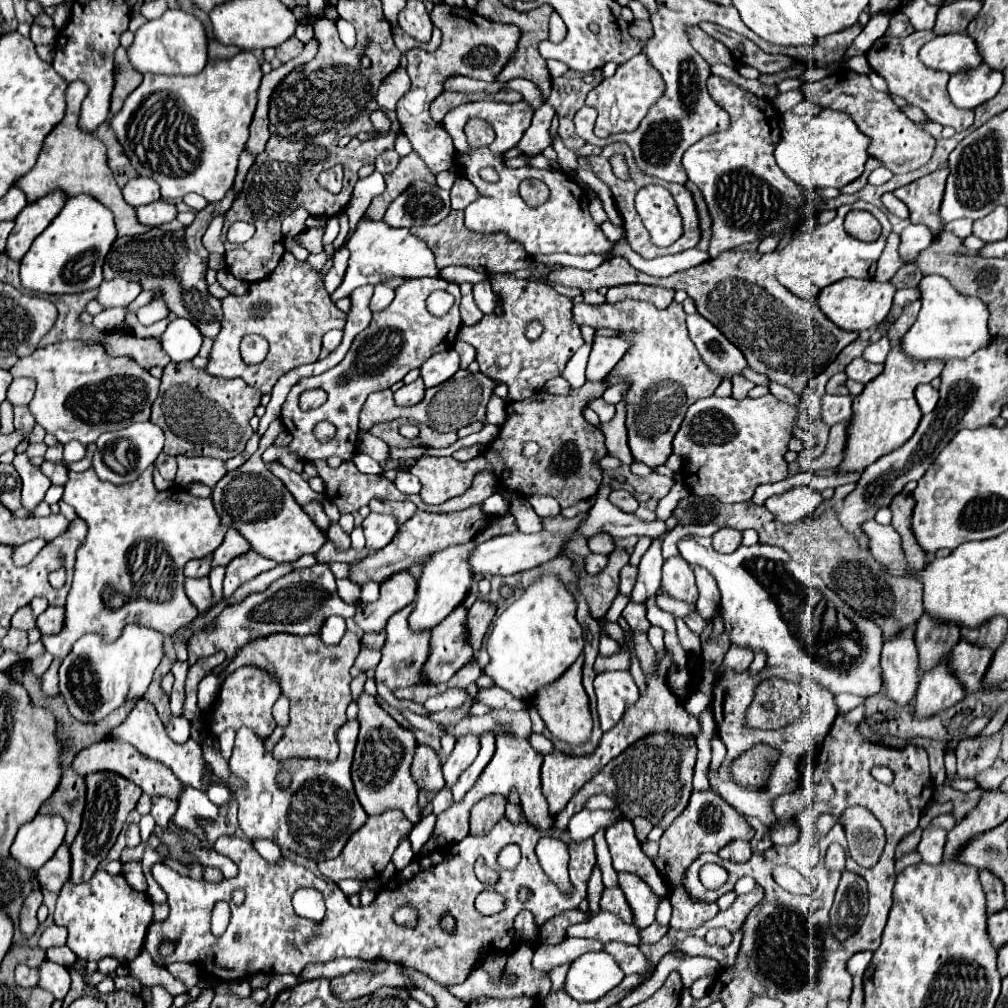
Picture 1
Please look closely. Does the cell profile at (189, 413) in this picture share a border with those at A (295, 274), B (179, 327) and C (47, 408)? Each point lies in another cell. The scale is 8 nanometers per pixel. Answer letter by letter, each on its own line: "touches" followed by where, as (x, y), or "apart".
A: touches (235, 377)
B: touches (180, 361)
C: touches (154, 399)

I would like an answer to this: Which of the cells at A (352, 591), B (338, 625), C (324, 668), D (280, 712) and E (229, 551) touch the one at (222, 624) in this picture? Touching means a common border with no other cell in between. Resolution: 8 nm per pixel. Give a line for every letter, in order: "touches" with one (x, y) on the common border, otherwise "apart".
A: touches (341, 598)
B: touches (330, 617)
C: touches (270, 635)
D: apart
E: apart

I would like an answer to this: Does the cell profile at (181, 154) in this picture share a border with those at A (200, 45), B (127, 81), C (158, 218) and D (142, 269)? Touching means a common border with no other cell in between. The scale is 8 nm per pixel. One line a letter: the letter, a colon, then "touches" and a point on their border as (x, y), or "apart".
A: touches (177, 74)
B: touches (127, 97)
C: touches (167, 200)
D: touches (222, 197)

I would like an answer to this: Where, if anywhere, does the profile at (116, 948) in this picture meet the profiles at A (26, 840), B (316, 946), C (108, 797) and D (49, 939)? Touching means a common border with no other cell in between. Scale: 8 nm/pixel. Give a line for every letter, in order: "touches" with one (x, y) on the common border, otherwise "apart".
A: apart
B: touches (145, 934)
C: touches (84, 881)
D: touches (64, 928)

